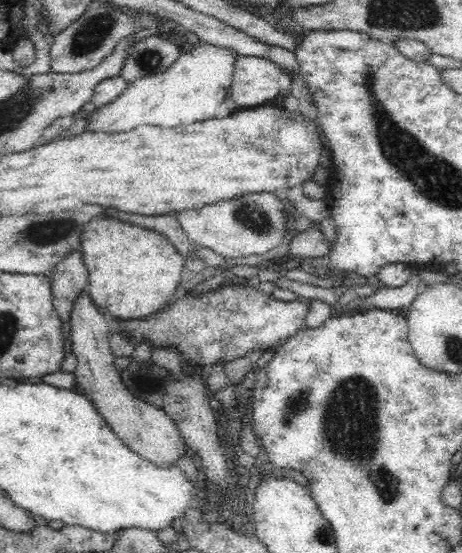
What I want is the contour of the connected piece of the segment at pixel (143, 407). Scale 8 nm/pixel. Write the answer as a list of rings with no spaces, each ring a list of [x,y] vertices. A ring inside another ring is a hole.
[[[84,289],[71,303],[73,308],[69,314],[69,336],[72,352],[78,360],[77,368],[73,373],[77,383],[83,389],[83,394],[93,402],[101,417],[108,422],[115,434],[130,450],[155,466],[175,464],[181,454],[189,453],[183,438],[179,435],[177,425],[163,410],[148,402],[139,401],[130,391],[127,391],[121,373],[115,369],[115,356],[109,346],[109,326],[91,300],[89,291]]]

